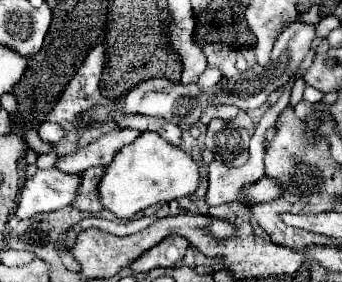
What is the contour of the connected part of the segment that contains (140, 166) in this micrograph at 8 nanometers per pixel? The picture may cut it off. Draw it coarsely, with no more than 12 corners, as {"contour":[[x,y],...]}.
{"contour":[[157,133],[123,145],[97,185],[119,219],[191,195],[199,167]]}

